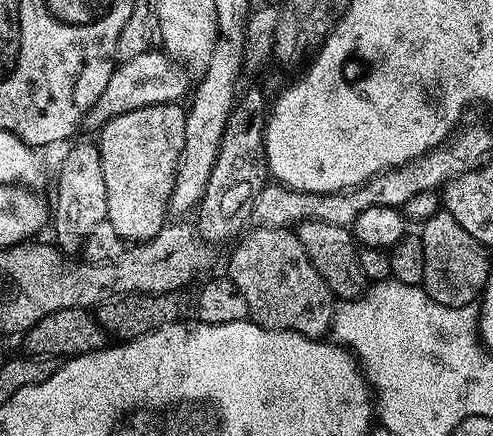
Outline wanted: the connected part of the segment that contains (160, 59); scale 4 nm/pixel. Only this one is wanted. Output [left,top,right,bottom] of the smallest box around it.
[85,49,192,129]

